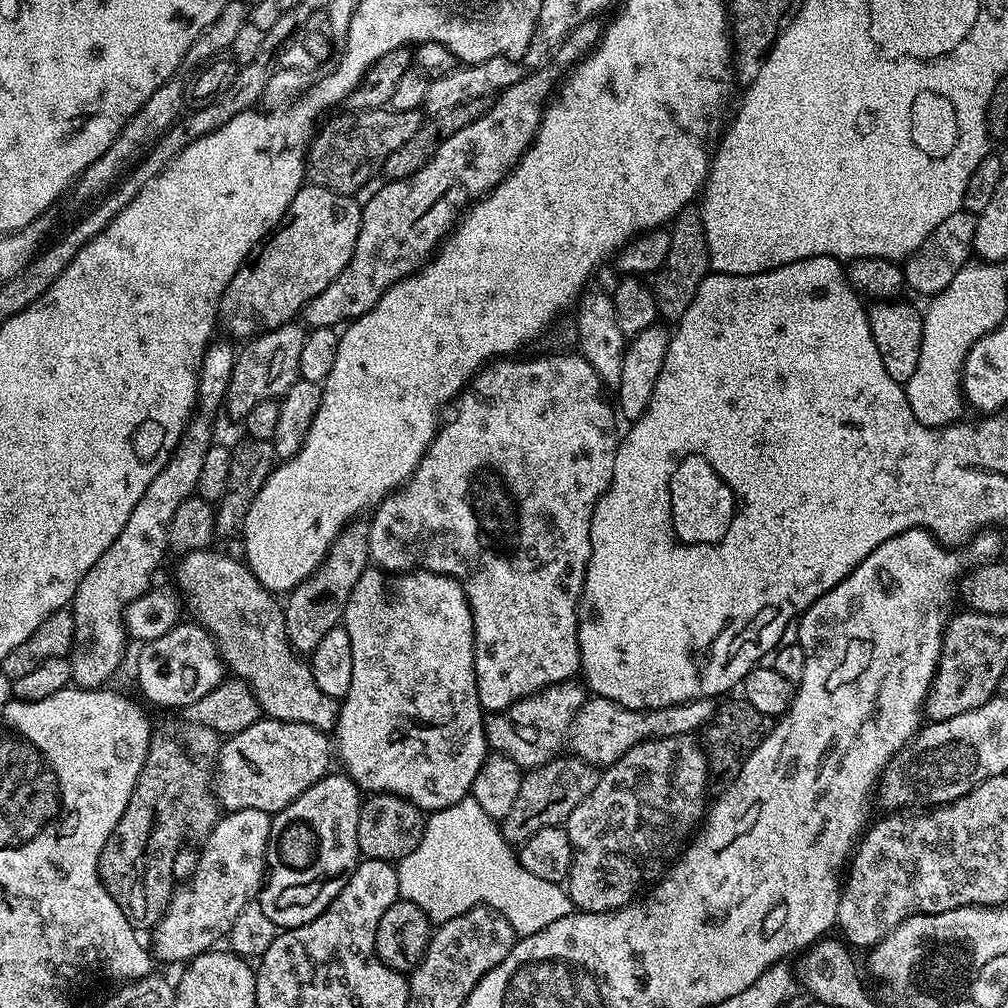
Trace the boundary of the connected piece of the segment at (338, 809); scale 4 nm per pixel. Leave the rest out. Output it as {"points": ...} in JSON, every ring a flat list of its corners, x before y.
{"points":[[329,774,290,806,272,816,266,879,258,903,277,929,297,928,322,914,346,886,362,857,358,846,358,814,362,789,346,774]]}

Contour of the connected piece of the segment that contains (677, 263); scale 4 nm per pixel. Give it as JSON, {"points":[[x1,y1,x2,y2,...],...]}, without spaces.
{"points":[[685,210,670,225,670,254,666,254,666,262,655,273,656,284,651,285,657,313,665,321,678,322,686,314,686,306,694,302,694,294,698,294,698,286,709,272,704,223,699,211]]}

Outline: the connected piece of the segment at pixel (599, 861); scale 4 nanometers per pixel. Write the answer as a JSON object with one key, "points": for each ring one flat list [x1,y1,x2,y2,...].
{"points":[[691,735,675,736,674,738,643,740,640,744,634,745,630,750,626,750,626,754,622,754,622,758,618,758,618,762,607,765,600,772,600,777,594,786,594,790,590,790,590,794,586,794,586,798,582,798,582,802,578,802,578,806,574,806,574,810,566,821,570,846,572,847,572,869,568,871,566,887,568,896,579,911,614,912,617,908,626,907,626,905,637,899,645,889,657,883,660,877,668,871,673,861,688,847,694,833,699,829,706,815,706,801,709,799,708,784,710,785,710,765,707,755,703,747,697,741,695,744,692,739]]}

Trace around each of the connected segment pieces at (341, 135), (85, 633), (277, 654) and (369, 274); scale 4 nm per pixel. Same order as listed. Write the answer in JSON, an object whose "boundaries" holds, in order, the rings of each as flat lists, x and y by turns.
{"boundaries":[[[388,108,343,115,325,128,323,125,313,136,306,157,306,180,309,184,334,190,340,196,352,196,369,177,381,171,385,158,414,138,422,116,414,109,398,112]],[[209,343,204,351,202,366,198,374,196,407,192,419,178,438,176,449,170,454,166,466,158,470,158,478,146,486,146,494,138,498,138,506,130,514,122,534,110,542,110,550,86,570,86,578,76,591,70,611,74,618,74,646,70,653,72,679,81,688,100,688,120,668,124,660,124,611,134,598,153,587,152,575,160,568,164,555,169,555,168,535,170,522,178,506,186,502,196,492,198,478,206,459,206,450,214,443,212,419,224,406,224,395,230,386,230,374,234,374,237,349,228,344]],[[203,548,197,552,183,553,177,559,180,561,176,564,175,587,186,601,187,611,188,608,192,611,191,619,212,635,216,647,220,649,225,669,235,679,246,681,254,690,254,698,258,698,260,711,267,719,298,722,314,726,325,734,331,733,336,727,341,701,318,690,318,682,314,682,311,663,292,647,286,634,286,618,281,601,276,601,279,599,266,591,262,582,258,582,258,578,254,578,254,574,243,559,235,560,224,552,212,551]],[[552,66,528,73,522,82,514,82,514,86,499,93,493,99,490,110,482,114,482,118,458,130,458,134,450,134,450,138,441,140,438,150,430,158,430,162,422,166,422,170,418,170,410,178,384,182,378,194,360,209,358,242,354,242,354,254,346,270,342,270,342,274,338,274,338,278,334,278,334,282,330,282,330,286,322,290,322,294,318,294,306,305,302,313,303,323,309,329,347,325,371,310,390,286,420,271,439,249,444,237,452,231,465,209,497,188,531,148,536,130,540,127,540,119,544,116,545,107,557,84,558,76,556,80,556,72]]]}

